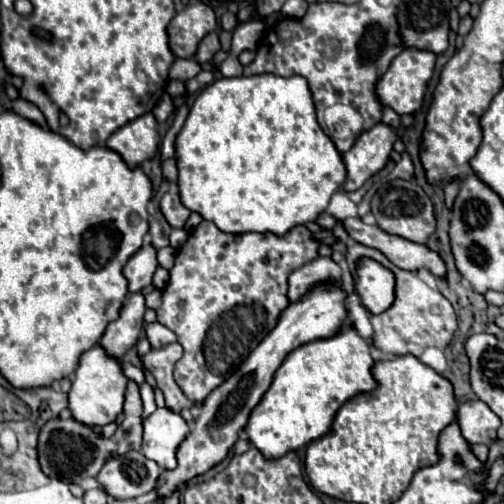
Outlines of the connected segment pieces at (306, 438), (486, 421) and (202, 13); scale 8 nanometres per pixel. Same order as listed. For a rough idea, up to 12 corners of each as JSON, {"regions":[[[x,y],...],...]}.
{"regions":[[[353,326],[293,350],[245,432],[275,460],[377,388]],[[481,400],[457,406],[469,444],[493,444],[501,420]],[[191,4],[169,24],[169,46],[191,58],[213,32],[215,12]]]}

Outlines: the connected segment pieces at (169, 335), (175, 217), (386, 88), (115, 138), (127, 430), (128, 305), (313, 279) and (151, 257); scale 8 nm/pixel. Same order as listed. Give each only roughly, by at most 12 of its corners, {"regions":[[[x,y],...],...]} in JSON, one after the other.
{"regions":[[[159,322],[147,324],[151,348],[175,342],[175,334]],[[173,186],[161,198],[161,212],[173,228],[183,228],[189,210]],[[405,48],[375,84],[399,116],[421,110],[435,54]],[[151,112],[107,138],[129,166],[157,152],[157,120]],[[129,382],[111,438],[75,418],[41,426],[41,470],[67,484],[141,448],[143,402]],[[131,294],[101,338],[121,358],[143,330],[145,298]],[[331,258],[293,270],[287,298],[297,302],[319,282],[343,282]],[[143,244],[123,266],[129,292],[151,284],[157,252]]]}

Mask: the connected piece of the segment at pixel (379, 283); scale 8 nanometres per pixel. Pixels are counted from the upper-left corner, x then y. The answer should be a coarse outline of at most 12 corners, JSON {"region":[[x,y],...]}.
{"region":[[361,258],[353,292],[371,314],[395,300],[395,276]]}

